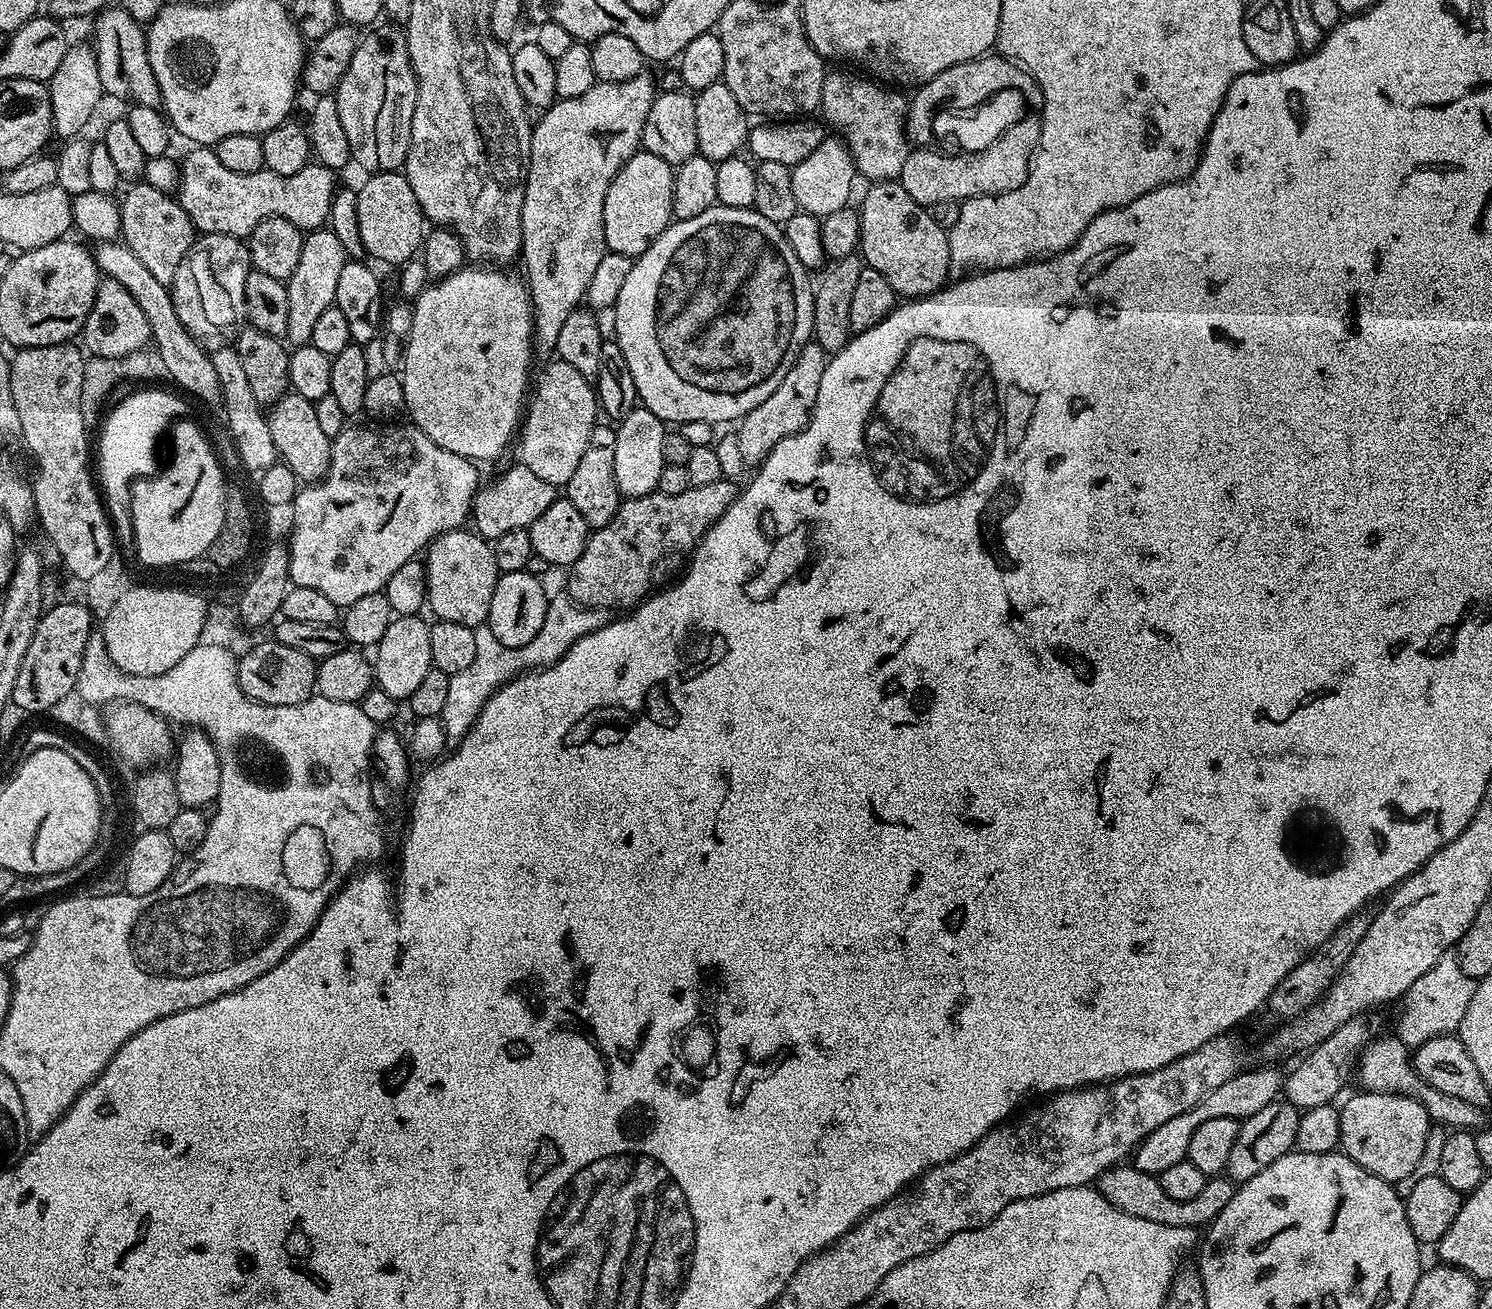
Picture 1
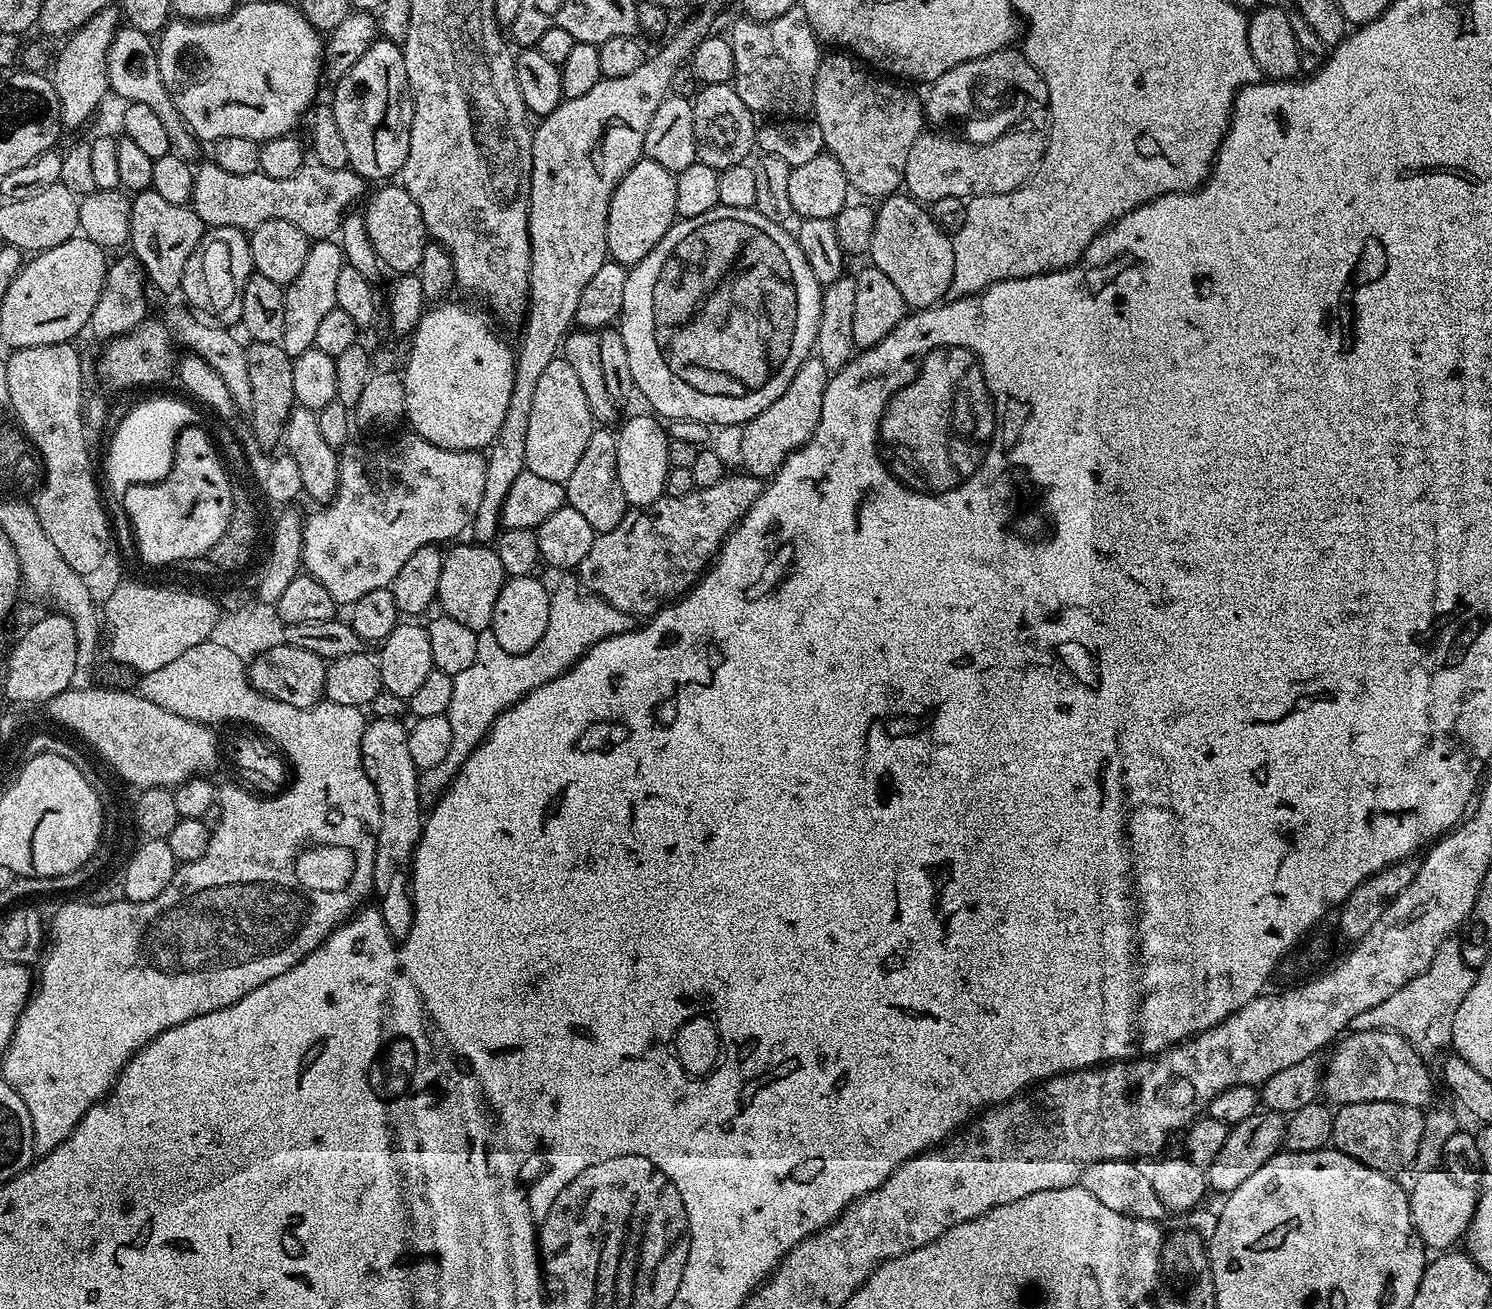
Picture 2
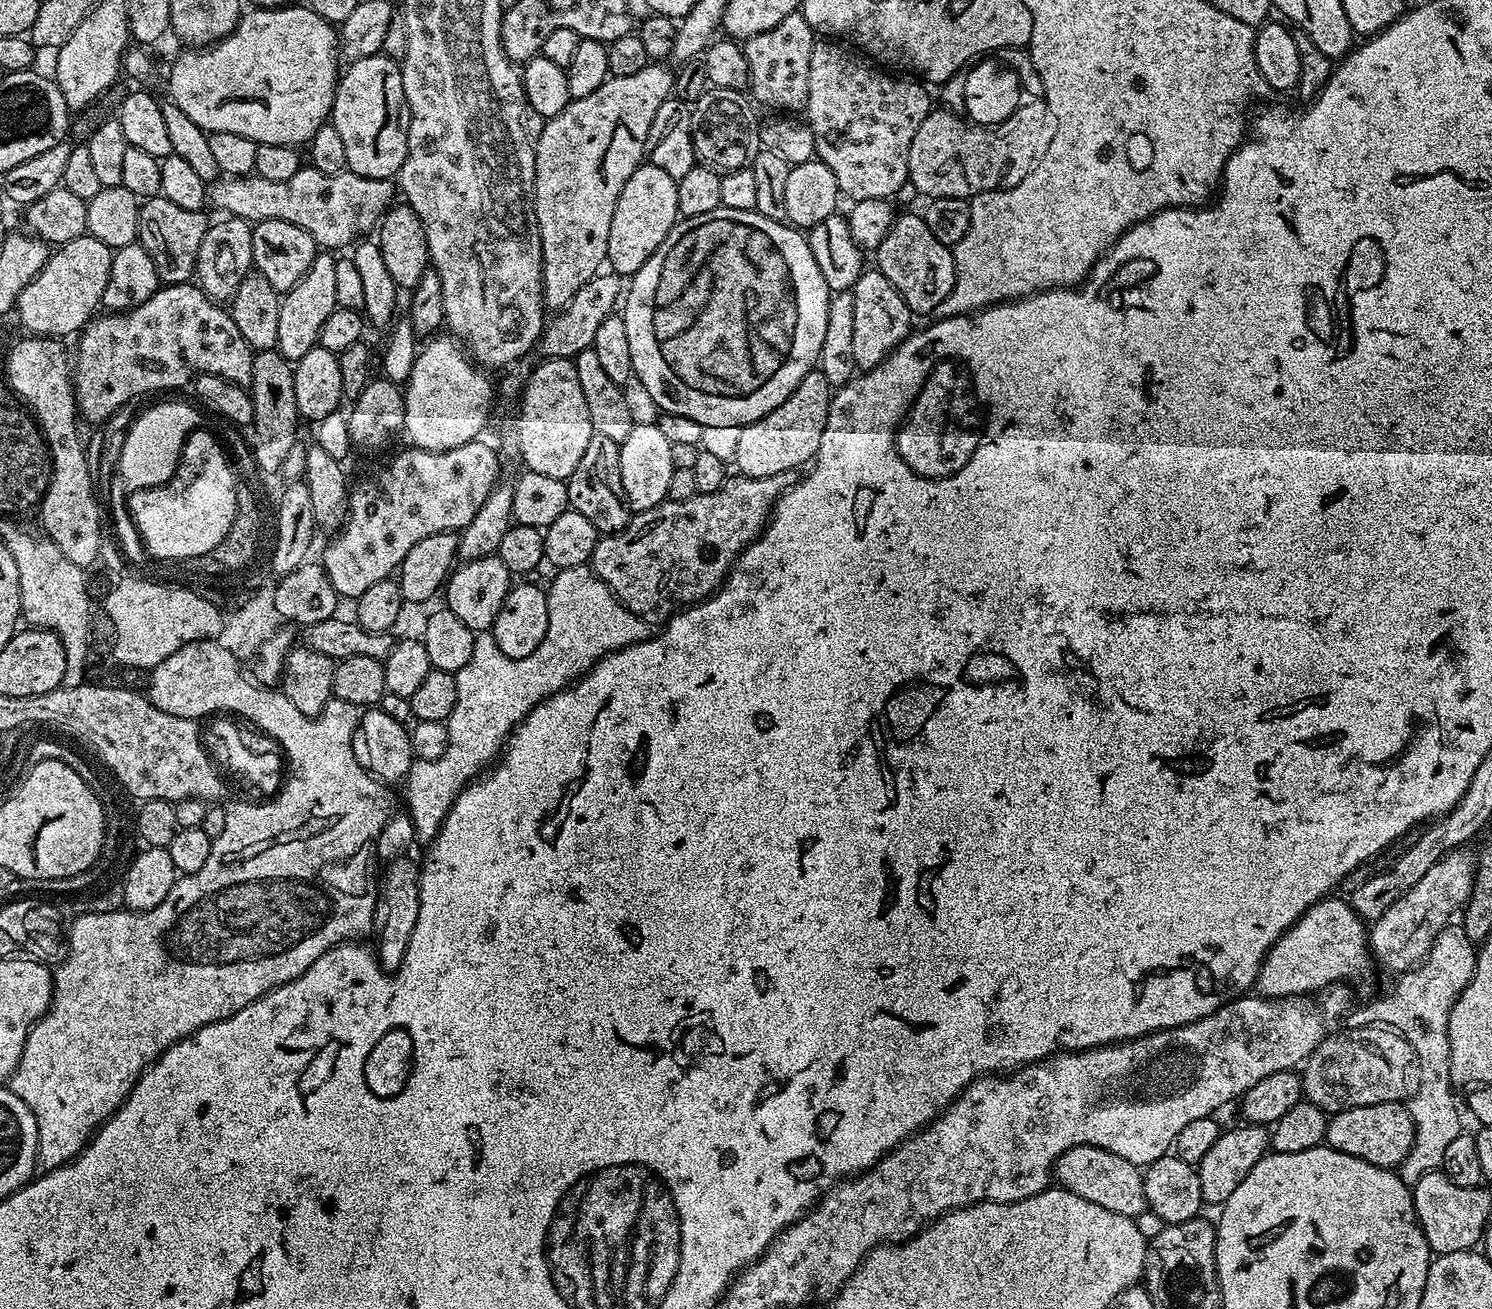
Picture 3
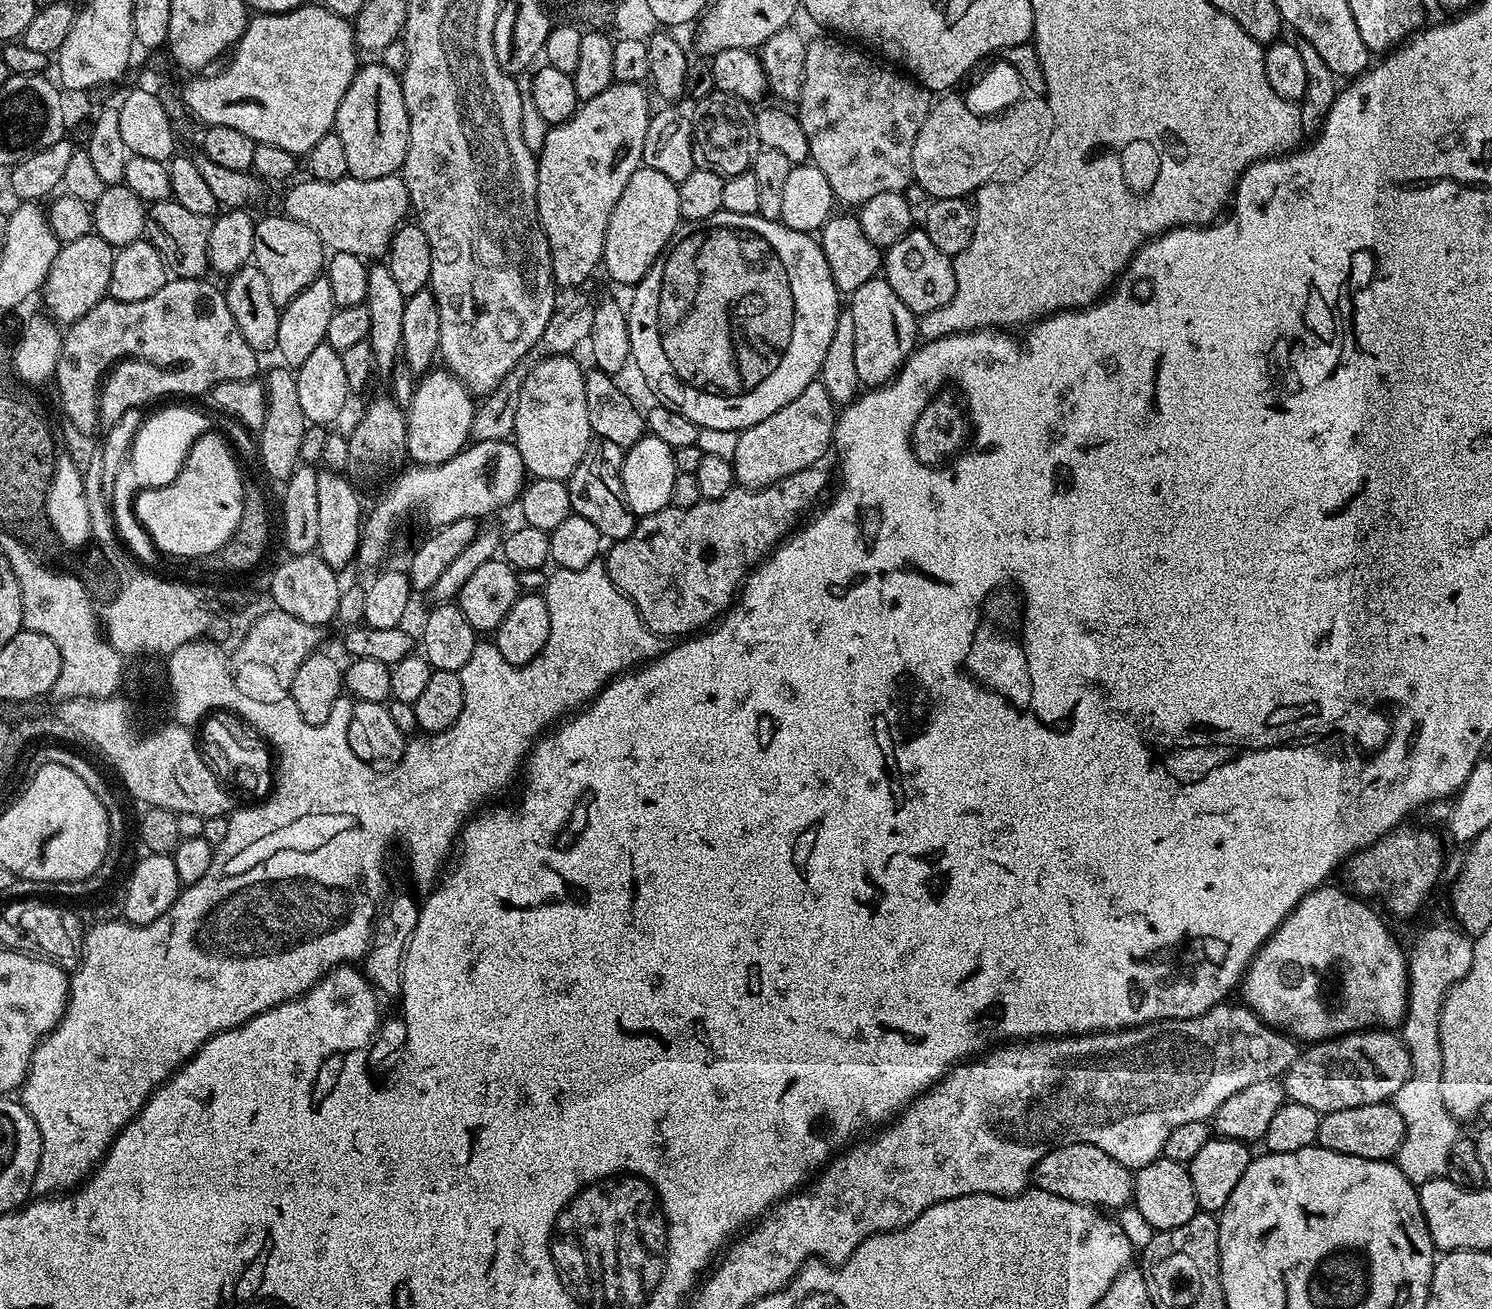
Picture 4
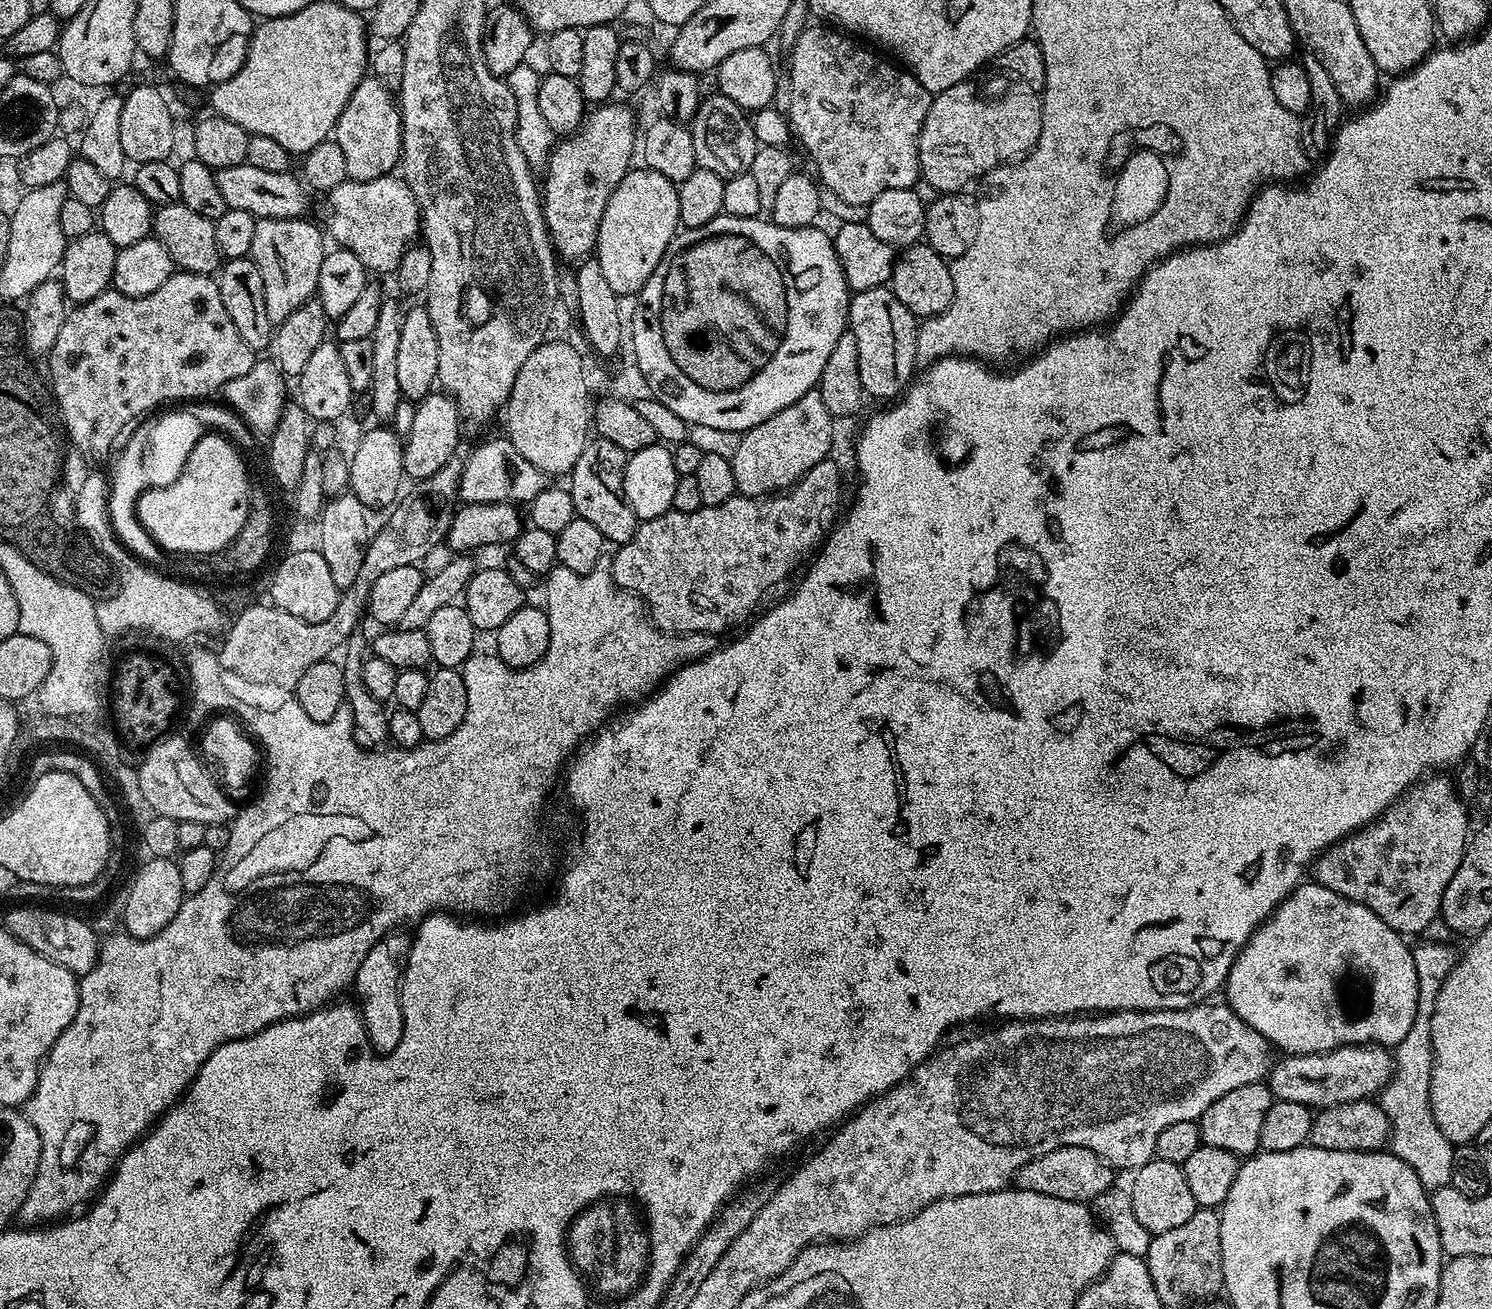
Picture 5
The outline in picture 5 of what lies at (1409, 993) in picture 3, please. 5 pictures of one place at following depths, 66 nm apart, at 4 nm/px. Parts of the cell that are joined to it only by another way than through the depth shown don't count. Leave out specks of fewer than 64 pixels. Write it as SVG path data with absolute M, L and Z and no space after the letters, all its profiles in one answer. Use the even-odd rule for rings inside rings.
M1428 940L1425 944L1415 945L1412 948L1412 957L1414 958L1414 966L1418 970L1418 1006L1420 1012L1424 1014L1417 1015L1414 1026L1410 1026L1410 1034L1406 1034L1406 1038L1402 1038L1402 1042L1395 1045L1392 1081L1378 1094L1378 1103L1392 1127L1390 1150L1398 1158L1402 1158L1402 1162L1406 1162L1406 1166L1410 1166L1410 1170L1414 1170L1414 1174L1418 1174L1422 1186L1427 1188L1429 1193L1434 1193L1439 1188L1449 1187L1452 1183L1450 1173L1454 1171L1454 1145L1446 1138L1446 1134L1442 1134L1438 1122L1434 1122L1434 1114L1430 1106L1432 1039L1430 1038L1430 1015L1428 1014L1434 1010L1438 990L1442 990L1444 980L1450 974L1452 967L1456 965L1458 952L1440 940Z

